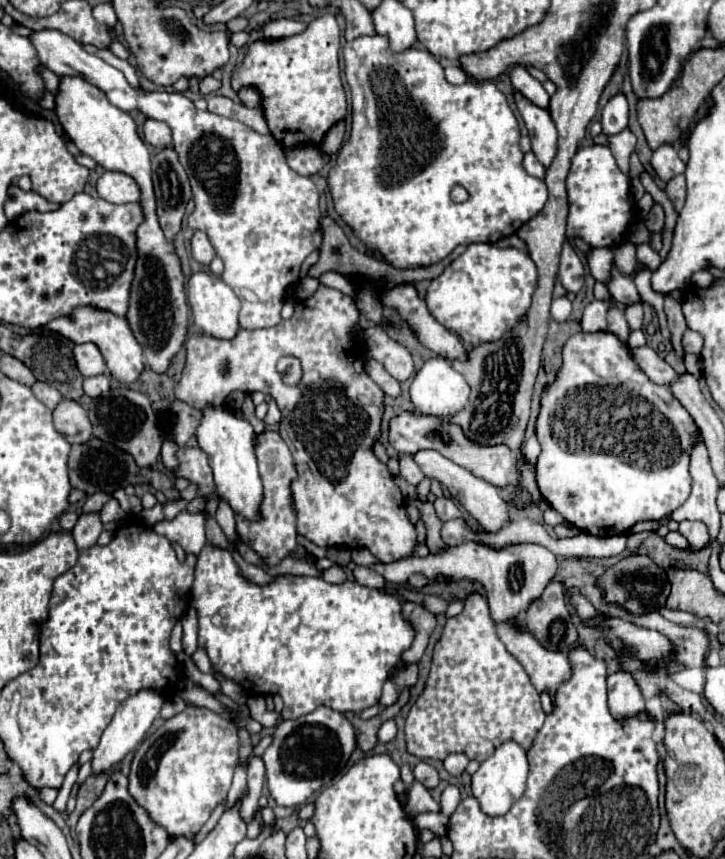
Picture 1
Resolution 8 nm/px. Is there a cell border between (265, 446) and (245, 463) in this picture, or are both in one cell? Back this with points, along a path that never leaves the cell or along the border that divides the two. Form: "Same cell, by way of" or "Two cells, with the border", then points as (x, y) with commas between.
Two cells, with the border (236, 517), (245, 518), (245, 520), (250, 520), (251, 522), (262, 520), (260, 507), (264, 498), (264, 486), (255, 454), (255, 437)

